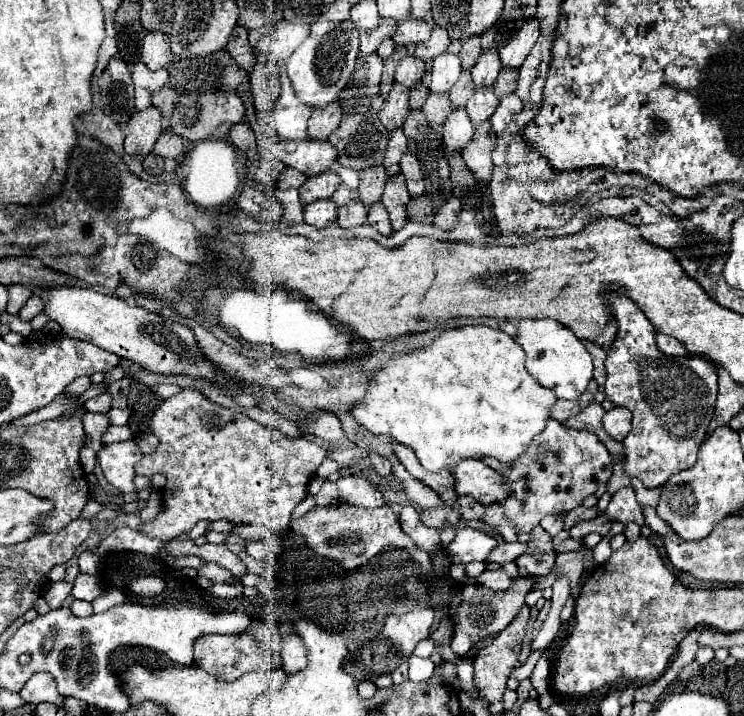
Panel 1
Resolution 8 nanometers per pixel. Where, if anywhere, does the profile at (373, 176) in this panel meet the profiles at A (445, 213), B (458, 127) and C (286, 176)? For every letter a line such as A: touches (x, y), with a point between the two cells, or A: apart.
A: apart
B: apart
C: apart

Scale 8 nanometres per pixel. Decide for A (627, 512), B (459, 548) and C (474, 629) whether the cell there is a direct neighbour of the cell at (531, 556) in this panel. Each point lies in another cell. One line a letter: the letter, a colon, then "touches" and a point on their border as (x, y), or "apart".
A: apart
B: apart
C: touches (527, 575)

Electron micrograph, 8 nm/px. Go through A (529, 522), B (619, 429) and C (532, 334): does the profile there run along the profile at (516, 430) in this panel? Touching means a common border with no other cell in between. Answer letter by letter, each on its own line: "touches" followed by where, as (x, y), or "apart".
A: touches (531, 442)
B: apart
C: touches (529, 373)

